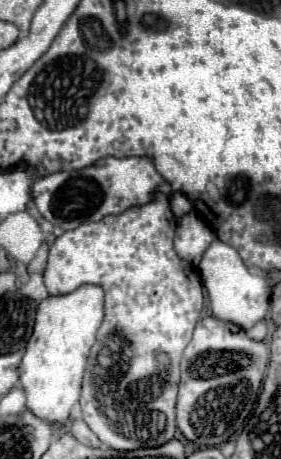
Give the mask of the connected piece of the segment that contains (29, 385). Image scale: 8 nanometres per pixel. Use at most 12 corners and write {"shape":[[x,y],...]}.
{"shape":[[104,290],[48,296],[20,362],[26,406],[66,424]]}

